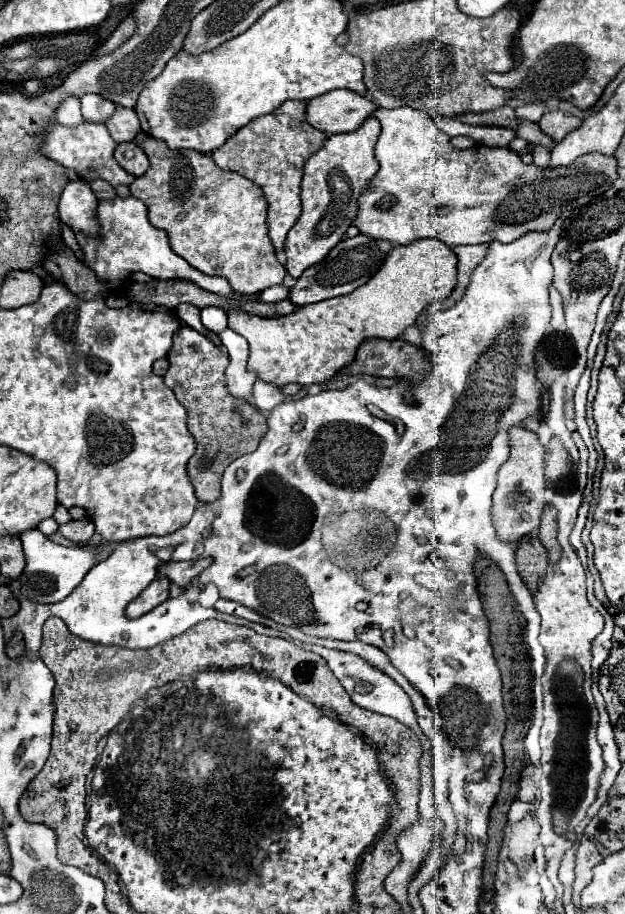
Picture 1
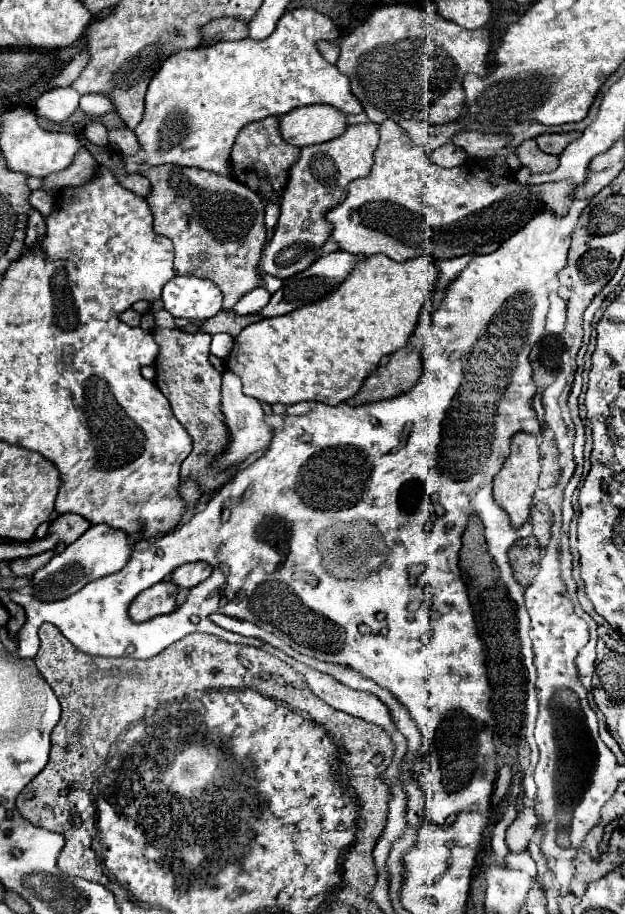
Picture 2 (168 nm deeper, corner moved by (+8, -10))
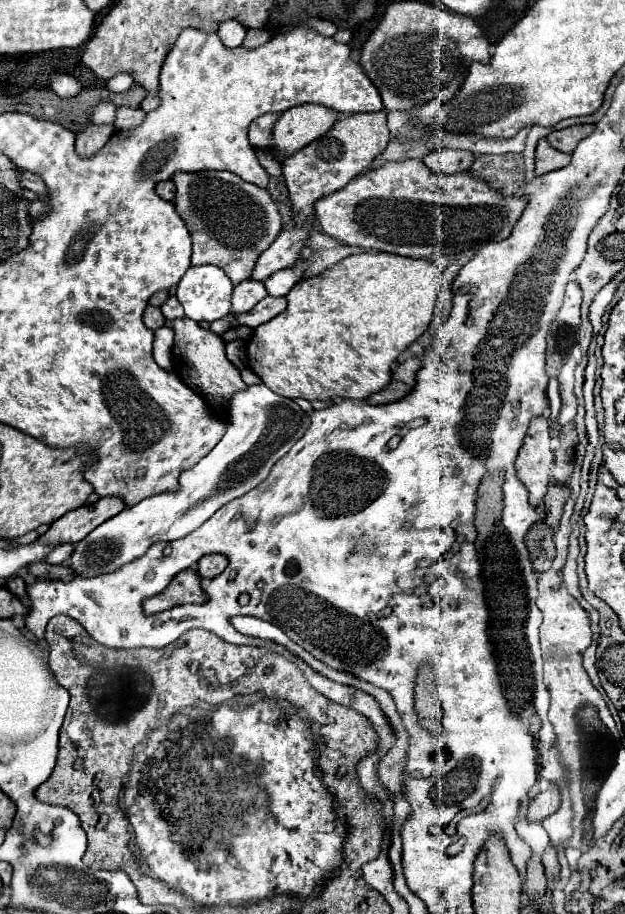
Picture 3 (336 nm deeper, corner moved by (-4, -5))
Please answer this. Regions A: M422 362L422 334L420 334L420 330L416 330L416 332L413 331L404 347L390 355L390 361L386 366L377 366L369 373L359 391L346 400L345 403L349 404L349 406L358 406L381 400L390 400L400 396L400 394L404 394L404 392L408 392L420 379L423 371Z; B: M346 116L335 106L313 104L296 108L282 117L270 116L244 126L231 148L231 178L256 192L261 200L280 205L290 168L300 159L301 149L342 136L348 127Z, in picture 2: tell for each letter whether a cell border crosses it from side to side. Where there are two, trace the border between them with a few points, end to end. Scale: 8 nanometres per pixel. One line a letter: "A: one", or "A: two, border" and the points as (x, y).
A: one
B: two, border (281, 117), (279, 119), (279, 132), (281, 136), (300, 149)

